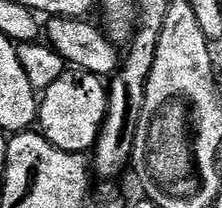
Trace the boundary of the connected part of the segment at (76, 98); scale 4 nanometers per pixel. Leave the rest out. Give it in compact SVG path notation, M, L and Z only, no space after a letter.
M75 68L65 69L64 74L39 95L38 101L39 133L54 144L54 148L71 154L88 154L95 147L108 107L108 87L101 75Z

